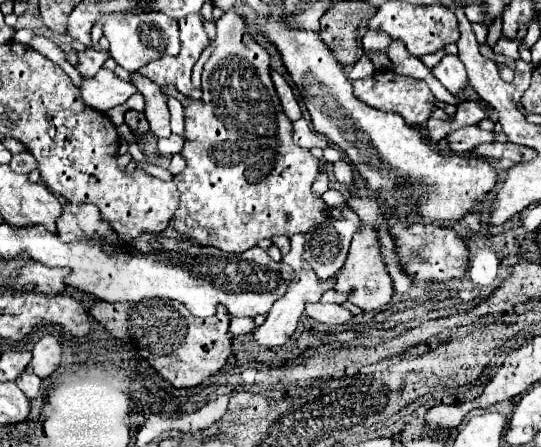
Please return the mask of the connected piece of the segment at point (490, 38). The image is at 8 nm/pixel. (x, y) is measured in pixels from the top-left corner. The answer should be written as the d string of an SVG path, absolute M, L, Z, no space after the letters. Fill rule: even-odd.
M499 16L494 20L493 25L488 28L486 43L490 46L491 49L494 47L496 41L498 41L501 35L502 35L502 17Z

